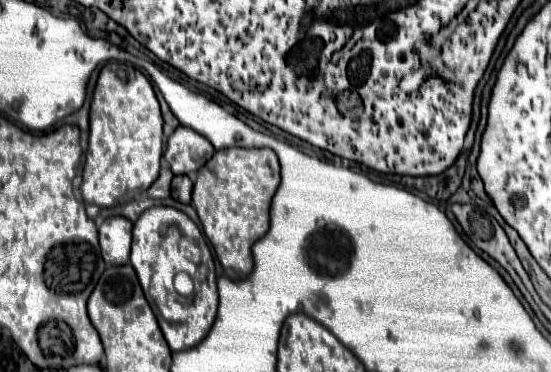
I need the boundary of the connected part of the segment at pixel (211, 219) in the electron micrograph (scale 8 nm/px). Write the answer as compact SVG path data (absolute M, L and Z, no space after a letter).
M271 148L217 150L215 156L197 172L193 206L227 278L245 280L253 272L251 246L269 230L269 208L279 184L281 166Z

